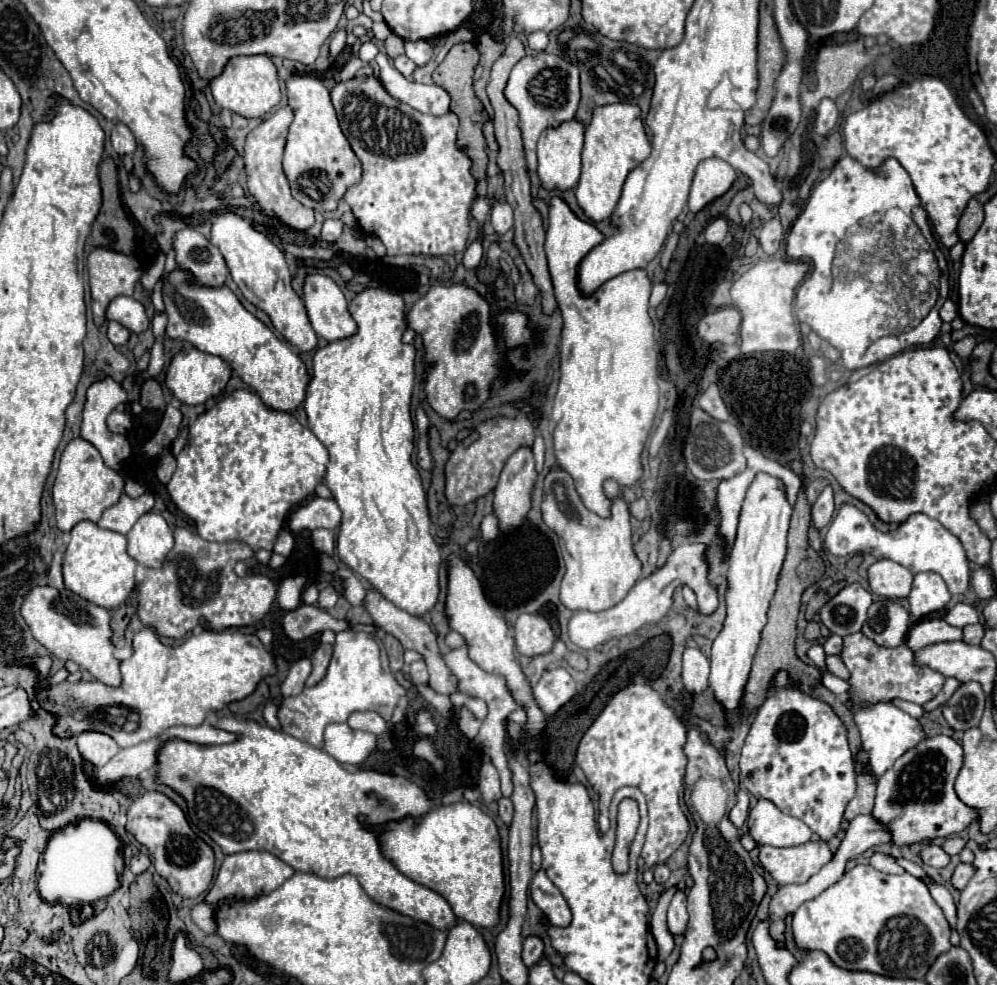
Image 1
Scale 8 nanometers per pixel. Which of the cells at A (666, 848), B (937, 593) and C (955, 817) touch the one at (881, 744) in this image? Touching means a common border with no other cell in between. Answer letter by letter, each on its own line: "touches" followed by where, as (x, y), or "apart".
A: apart
B: apart
C: touches (902, 755)

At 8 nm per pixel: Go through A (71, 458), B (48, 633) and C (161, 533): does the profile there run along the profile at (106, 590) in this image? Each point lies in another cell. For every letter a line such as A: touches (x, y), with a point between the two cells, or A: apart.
A: touches (82, 521)
B: touches (86, 599)
C: touches (126, 548)

